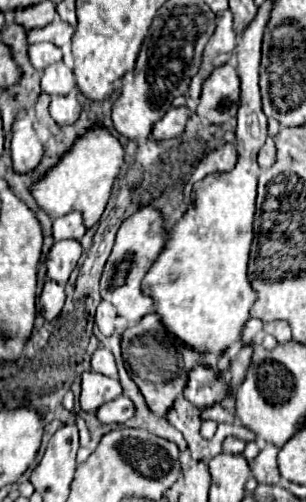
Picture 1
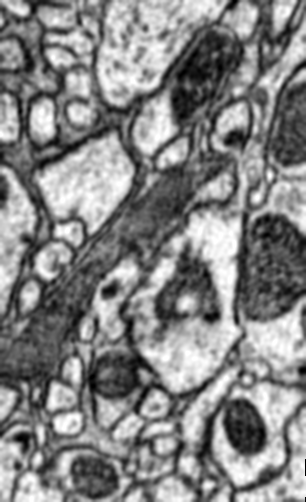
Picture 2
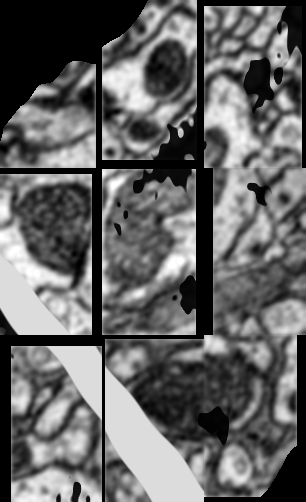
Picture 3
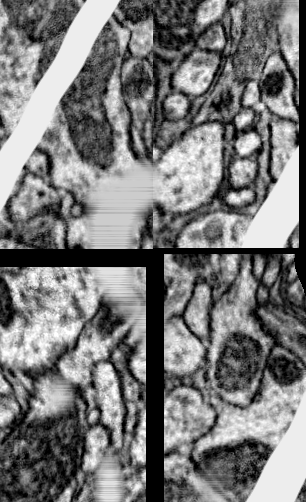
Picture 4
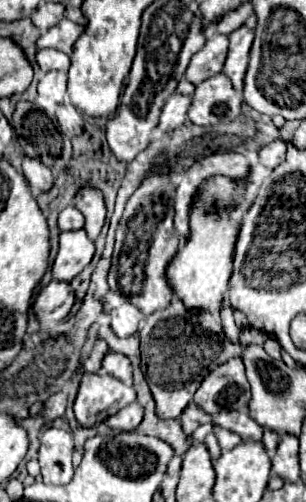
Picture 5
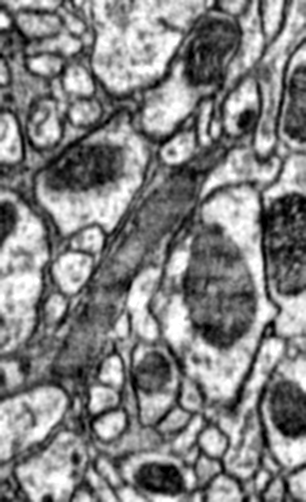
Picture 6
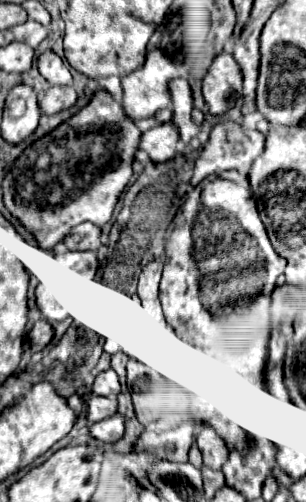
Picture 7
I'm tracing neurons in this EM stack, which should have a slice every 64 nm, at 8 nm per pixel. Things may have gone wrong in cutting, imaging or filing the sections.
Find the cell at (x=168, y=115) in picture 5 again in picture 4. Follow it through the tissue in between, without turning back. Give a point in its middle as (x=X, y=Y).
(x=96, y=441)

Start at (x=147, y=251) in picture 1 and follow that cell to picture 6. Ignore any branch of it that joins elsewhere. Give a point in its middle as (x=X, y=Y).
(x=146, y=283)

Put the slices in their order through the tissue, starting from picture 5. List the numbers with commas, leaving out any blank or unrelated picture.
5, 1, 2, 6, 7, 3, 4

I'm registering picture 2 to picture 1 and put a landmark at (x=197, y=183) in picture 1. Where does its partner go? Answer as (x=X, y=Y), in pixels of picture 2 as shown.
(x=192, y=212)

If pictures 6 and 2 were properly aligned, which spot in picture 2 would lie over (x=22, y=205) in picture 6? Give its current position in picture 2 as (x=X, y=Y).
(x=10, y=185)

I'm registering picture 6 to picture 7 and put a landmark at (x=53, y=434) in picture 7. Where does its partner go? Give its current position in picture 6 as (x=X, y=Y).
(x=54, y=416)

